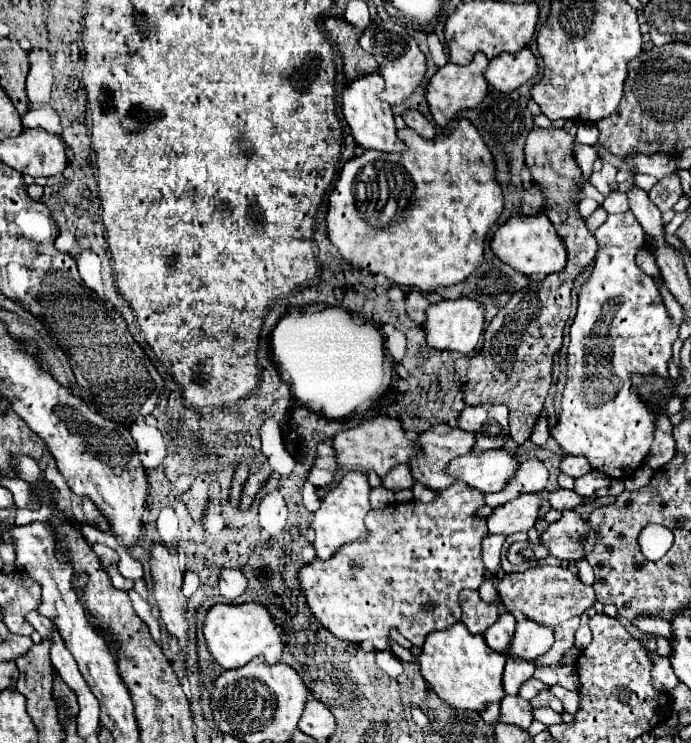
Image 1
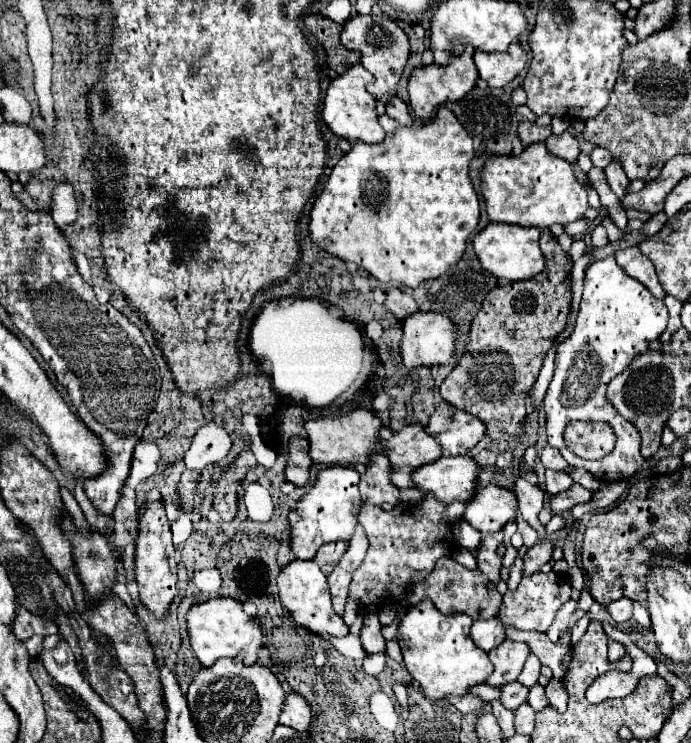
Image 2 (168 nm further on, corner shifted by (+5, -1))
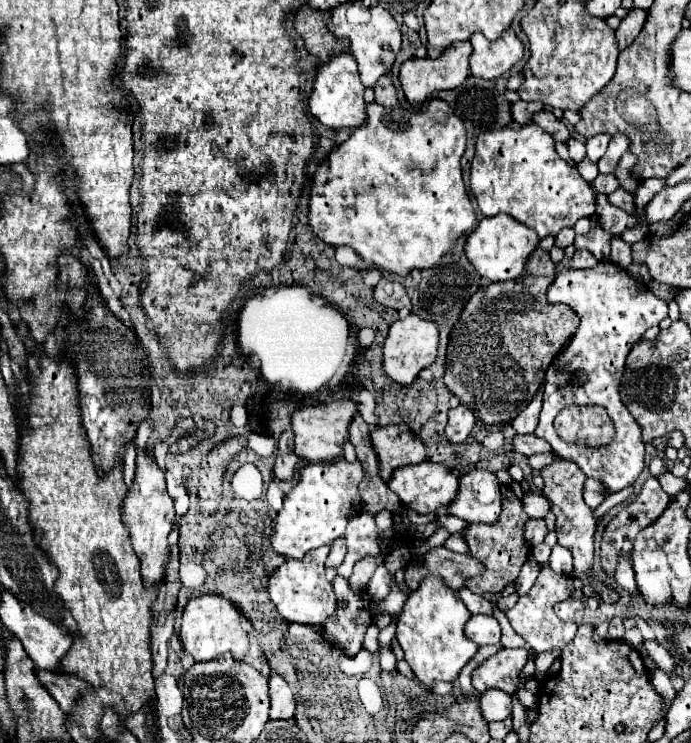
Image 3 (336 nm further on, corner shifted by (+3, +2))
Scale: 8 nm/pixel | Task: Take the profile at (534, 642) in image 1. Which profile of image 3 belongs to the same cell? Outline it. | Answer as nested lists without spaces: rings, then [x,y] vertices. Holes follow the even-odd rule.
[[[502,649],[496,655],[482,661],[480,667],[472,673],[472,685],[478,693],[486,689],[502,689],[506,693],[516,693],[520,689],[528,689],[538,693],[537,681],[530,680],[525,684],[518,683],[518,673],[522,671],[528,659],[526,649]]]

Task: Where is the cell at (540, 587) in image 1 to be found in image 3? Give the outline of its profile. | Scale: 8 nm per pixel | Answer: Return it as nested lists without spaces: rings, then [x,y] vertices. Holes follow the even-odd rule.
[[[544,567],[534,583],[534,587],[518,599],[518,603],[506,611],[506,617],[510,619],[510,625],[514,627],[514,631],[536,651],[536,653],[544,653],[552,647],[564,647],[564,643],[568,643],[574,637],[576,631],[576,623],[564,623],[562,619],[558,619],[554,615],[554,603],[572,597],[572,577],[570,575],[560,575],[554,573],[550,567]]]

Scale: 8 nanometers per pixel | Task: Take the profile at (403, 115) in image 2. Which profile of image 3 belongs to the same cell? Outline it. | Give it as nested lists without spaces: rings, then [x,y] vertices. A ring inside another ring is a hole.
[[[380,77],[378,83],[374,85],[374,97],[376,103],[380,103],[382,107],[398,107],[398,97],[396,97],[396,89],[390,81],[390,77]]]

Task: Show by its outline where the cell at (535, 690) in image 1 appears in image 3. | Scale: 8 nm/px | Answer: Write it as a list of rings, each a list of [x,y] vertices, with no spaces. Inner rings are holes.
[[[490,689],[480,697],[480,709],[484,721],[504,721],[512,713],[512,697],[504,691]]]

